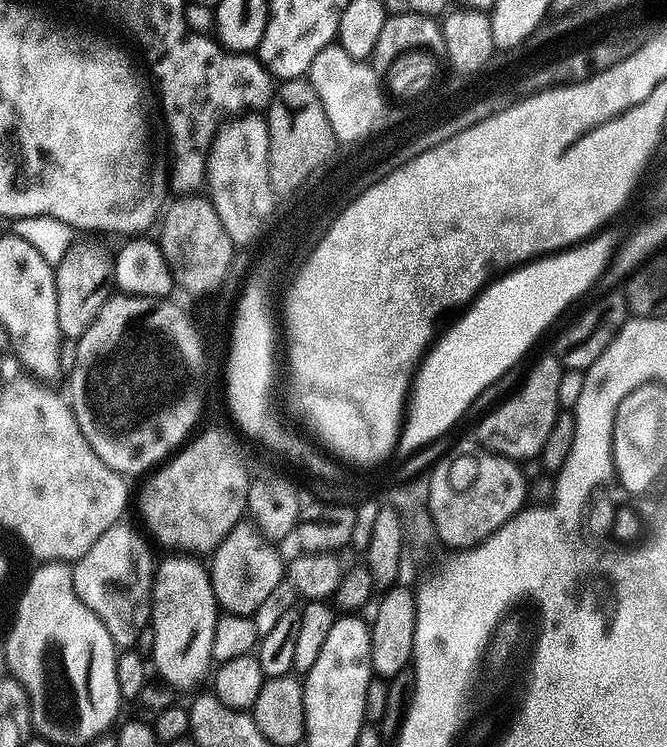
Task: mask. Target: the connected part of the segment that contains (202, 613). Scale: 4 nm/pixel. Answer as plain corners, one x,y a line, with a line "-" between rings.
172,554
169,560
164,560
155,565
152,578
152,619
150,625
154,632
154,648
150,659
161,681
168,688
192,688
204,675
209,675
213,667
212,646
214,644
214,626
218,615
216,595
212,590
212,577
209,569
199,564
199,559
188,554

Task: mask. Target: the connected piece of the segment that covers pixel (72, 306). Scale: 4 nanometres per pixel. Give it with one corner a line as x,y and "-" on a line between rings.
84,238
81,244
72,242
66,250
65,256
54,265
56,274
56,301
58,302
58,326
60,327
60,335
64,338
79,338
85,331
89,322
96,317
96,307
98,304
96,295
98,295
107,284
110,284
110,281
113,279
113,253
111,251
107,252
102,245
95,244
92,240
95,239

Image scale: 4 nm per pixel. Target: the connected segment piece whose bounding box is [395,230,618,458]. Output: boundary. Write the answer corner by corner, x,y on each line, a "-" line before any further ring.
601,230
555,254
537,258
499,278
493,279
481,291
475,300
471,301
459,313
460,316
442,335
429,347
426,355
421,359
415,373
406,400
406,411
402,421
400,437
396,440
395,451
401,452
401,457
407,458
412,453
426,447
432,440
440,436
448,436
451,428
464,416
464,411
499,378
503,372
508,372
528,351
532,343
587,290
595,285
604,275
613,253
617,249
618,237

